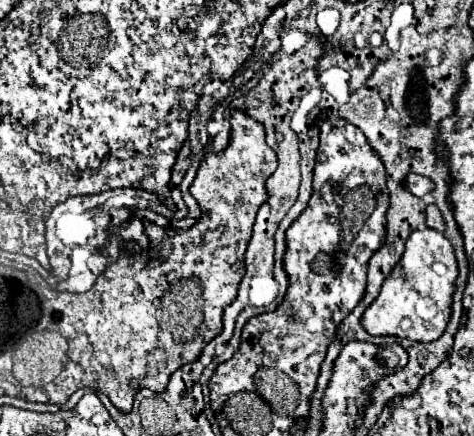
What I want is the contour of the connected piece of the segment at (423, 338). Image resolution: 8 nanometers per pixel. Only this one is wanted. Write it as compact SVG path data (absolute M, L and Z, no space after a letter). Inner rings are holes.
M414 231L406 241L406 251L400 263L392 269L382 285L376 301L366 309L362 325L373 336L395 336L423 343L442 337L452 315L452 293L456 289L458 263L450 241L434 231ZM402 319L410 319L408 329L402 329Z

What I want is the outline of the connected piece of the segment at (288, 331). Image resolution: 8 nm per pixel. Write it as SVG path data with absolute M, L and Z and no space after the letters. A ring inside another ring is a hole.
M340 117L324 119L320 123L320 149L316 157L312 187L314 193L310 205L286 231L288 251L284 267L290 279L290 287L282 305L272 313L264 313L248 321L242 331L238 351L230 361L218 365L210 379L210 401L216 415L226 415L222 405L232 393L254 391L254 375L260 367L274 367L290 375L298 385L300 403L308 405L316 389L316 379L326 357L326 349L336 339L338 325L366 293L368 259L384 243L386 209L390 205L390 197L386 189L384 163L356 125ZM372 189L378 193L378 205ZM338 249L344 249L344 255L338 255ZM322 251L334 255L338 265L332 275L310 275L310 263Z

